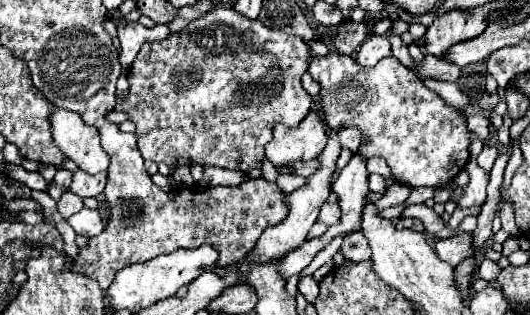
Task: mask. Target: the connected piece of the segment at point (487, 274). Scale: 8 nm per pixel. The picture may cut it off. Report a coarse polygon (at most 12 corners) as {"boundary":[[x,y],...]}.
{"boundary":[[482,259],[478,275],[494,281],[500,275],[500,267],[490,259]]}

